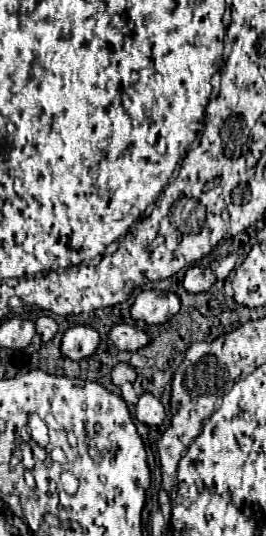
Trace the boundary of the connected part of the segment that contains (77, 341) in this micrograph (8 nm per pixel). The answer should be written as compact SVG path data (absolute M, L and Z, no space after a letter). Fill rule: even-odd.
M75 325L65 331L61 339L61 351L73 361L81 361L95 353L99 345L99 333L87 325Z

